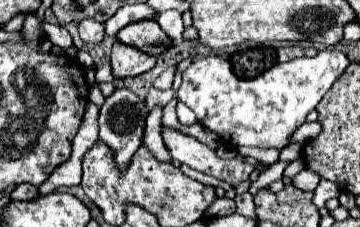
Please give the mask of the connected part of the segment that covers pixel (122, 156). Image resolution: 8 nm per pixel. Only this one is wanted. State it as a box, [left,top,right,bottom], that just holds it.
[98,89,148,173]

